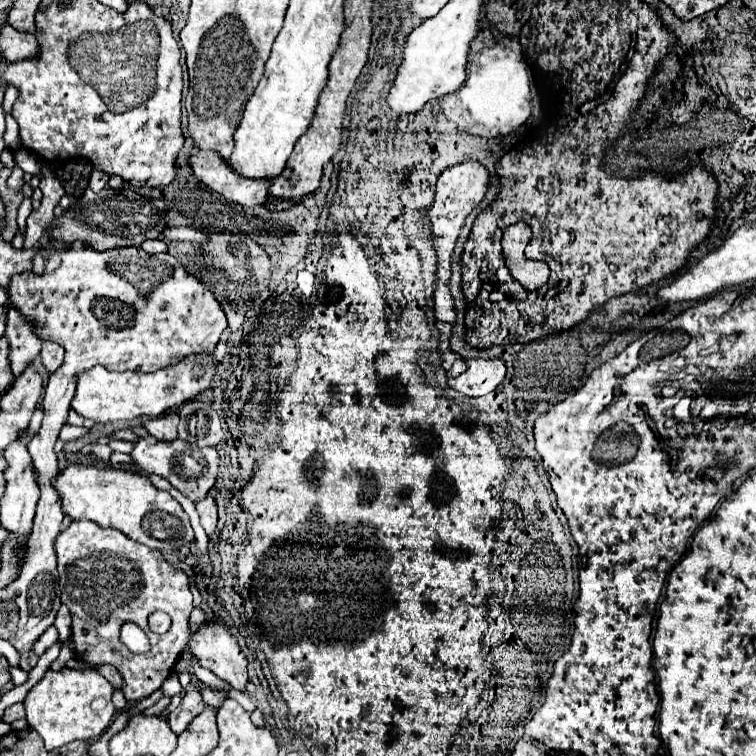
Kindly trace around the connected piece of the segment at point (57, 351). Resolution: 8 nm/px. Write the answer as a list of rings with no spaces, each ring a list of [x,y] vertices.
[[[44,341],[40,357],[42,357],[42,363],[48,369],[48,373],[54,373],[64,363],[64,349],[54,341]]]

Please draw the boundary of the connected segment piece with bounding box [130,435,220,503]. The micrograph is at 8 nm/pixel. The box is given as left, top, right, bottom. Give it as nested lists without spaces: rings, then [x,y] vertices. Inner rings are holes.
[[[152,435],[138,437],[134,449],[130,451],[132,465],[140,467],[146,473],[154,473],[160,477],[166,477],[172,487],[176,487],[182,495],[198,503],[208,495],[208,491],[216,483],[216,473],[218,473],[218,451],[212,447],[198,447],[196,443],[186,443],[180,439],[174,441],[158,441]]]

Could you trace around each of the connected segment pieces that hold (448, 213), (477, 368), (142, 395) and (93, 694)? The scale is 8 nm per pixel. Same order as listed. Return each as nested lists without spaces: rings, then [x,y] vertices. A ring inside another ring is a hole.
[[[466,161],[454,167],[448,167],[442,171],[442,175],[436,181],[436,193],[434,193],[434,201],[428,209],[428,219],[432,223],[432,239],[434,239],[434,251],[438,257],[438,269],[436,269],[436,289],[434,289],[434,323],[436,329],[440,331],[440,353],[442,353],[442,369],[448,373],[450,367],[456,363],[456,355],[448,349],[450,345],[450,331],[454,329],[454,305],[452,305],[452,297],[450,297],[450,289],[448,289],[448,279],[450,279],[450,257],[452,257],[452,249],[456,243],[456,237],[464,225],[466,215],[484,199],[486,191],[488,191],[488,171],[478,163],[478,161]]]
[[[470,359],[466,361],[464,373],[456,379],[448,379],[448,385],[454,391],[460,391],[468,397],[480,397],[492,393],[506,375],[506,365],[502,359]]]
[[[210,353],[190,355],[174,367],[160,369],[156,373],[112,373],[104,367],[94,367],[90,371],[82,371],[76,381],[76,393],[72,397],[70,407],[84,419],[92,419],[94,423],[112,423],[126,421],[136,417],[156,417],[162,415],[202,393],[212,385],[216,373],[216,365]]]
[[[94,669],[46,671],[42,681],[24,699],[28,727],[40,733],[46,749],[64,747],[76,739],[96,741],[110,725],[116,707],[112,705],[112,685]]]

